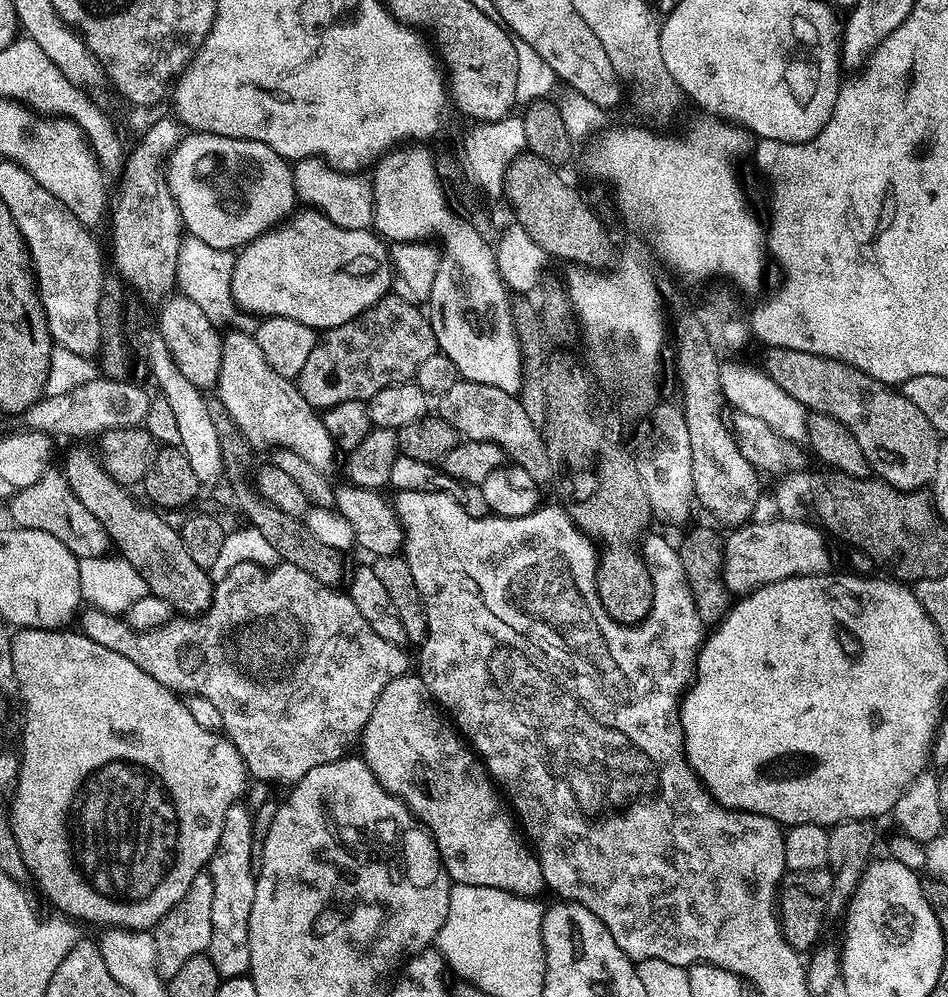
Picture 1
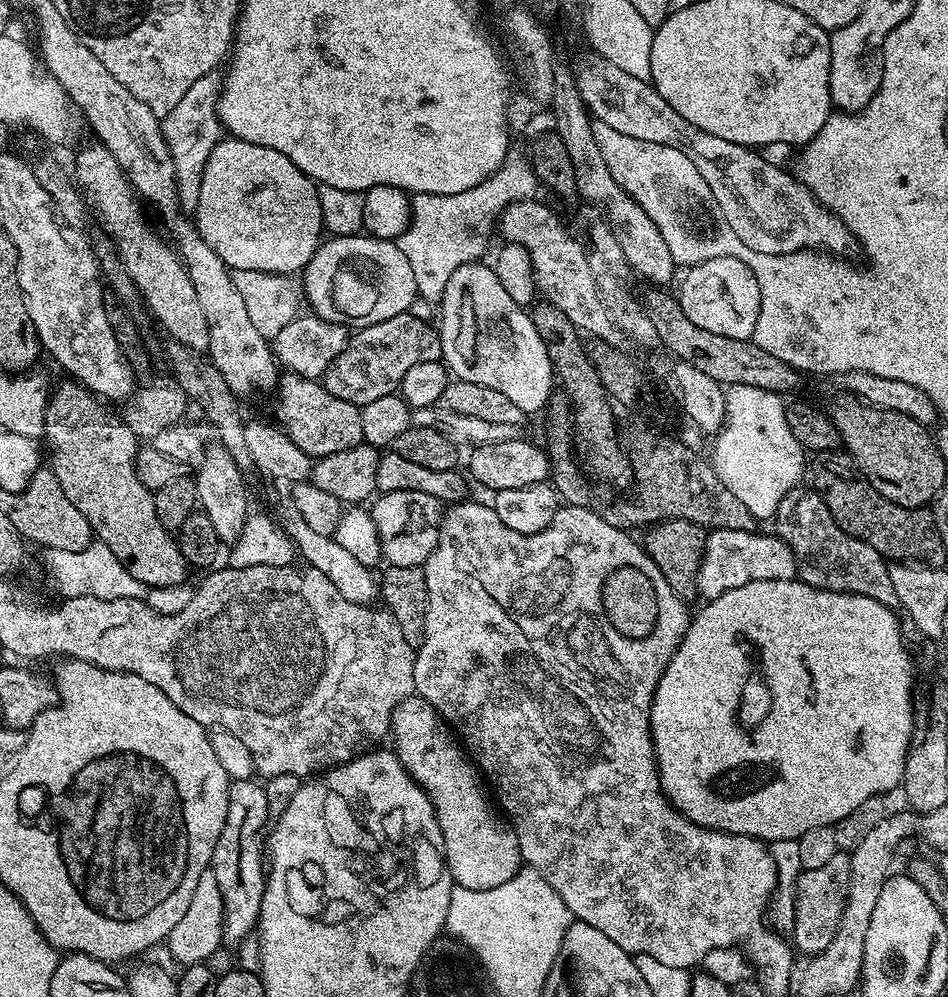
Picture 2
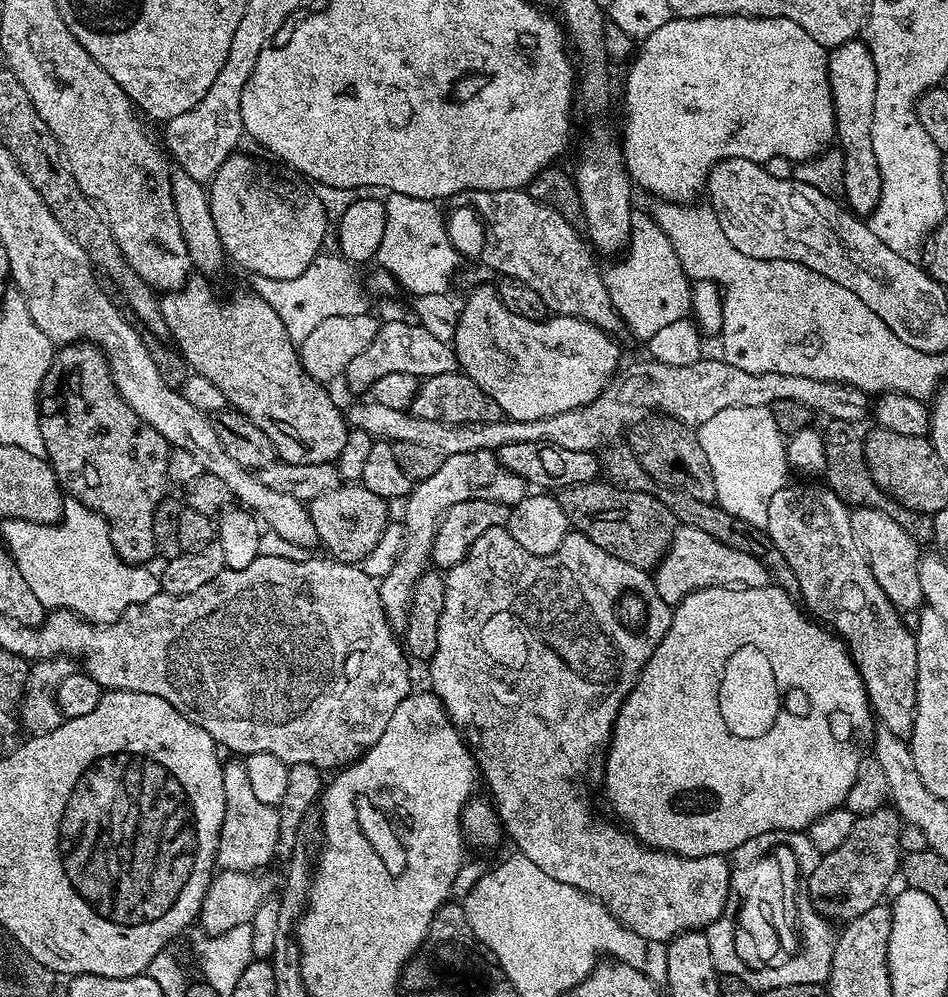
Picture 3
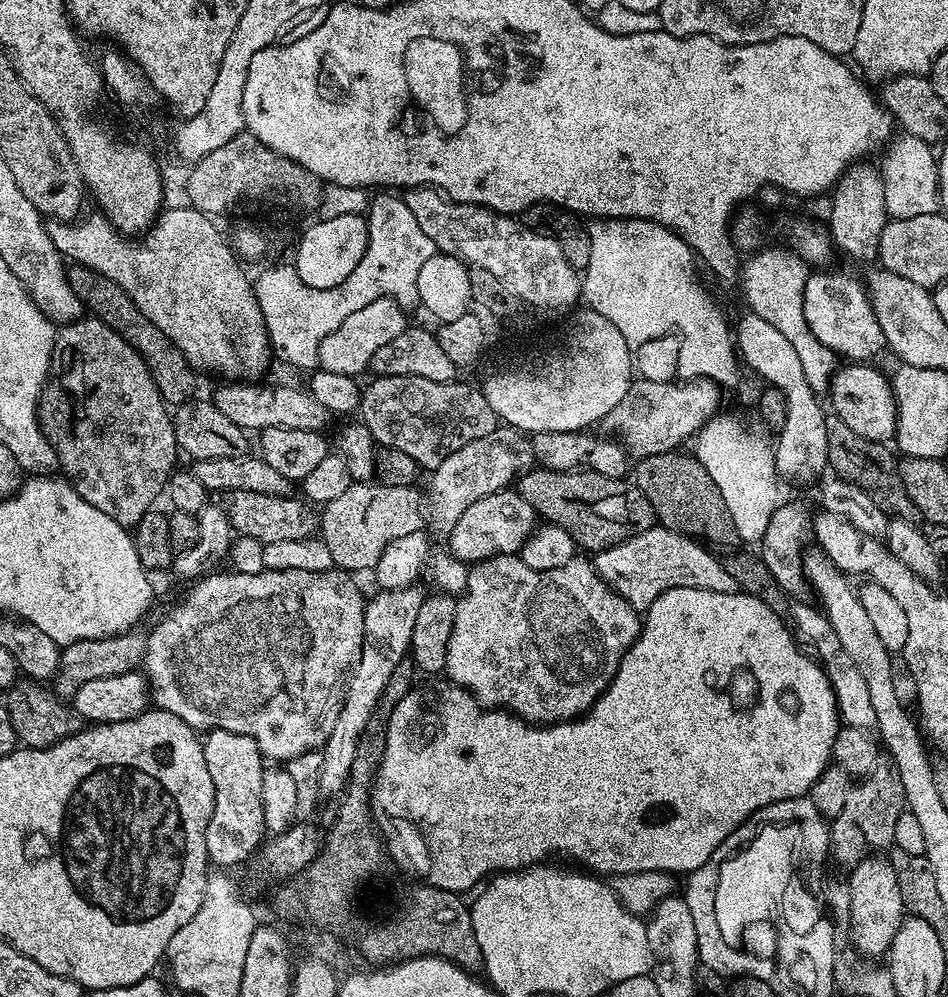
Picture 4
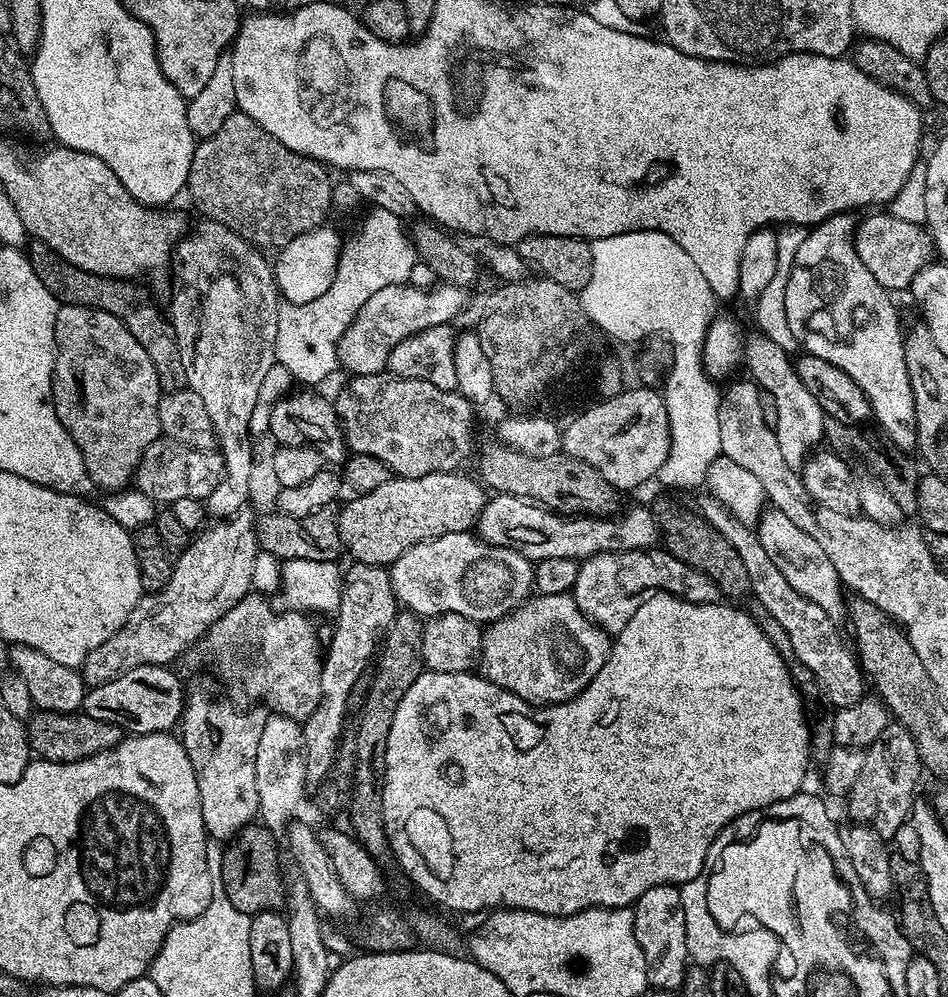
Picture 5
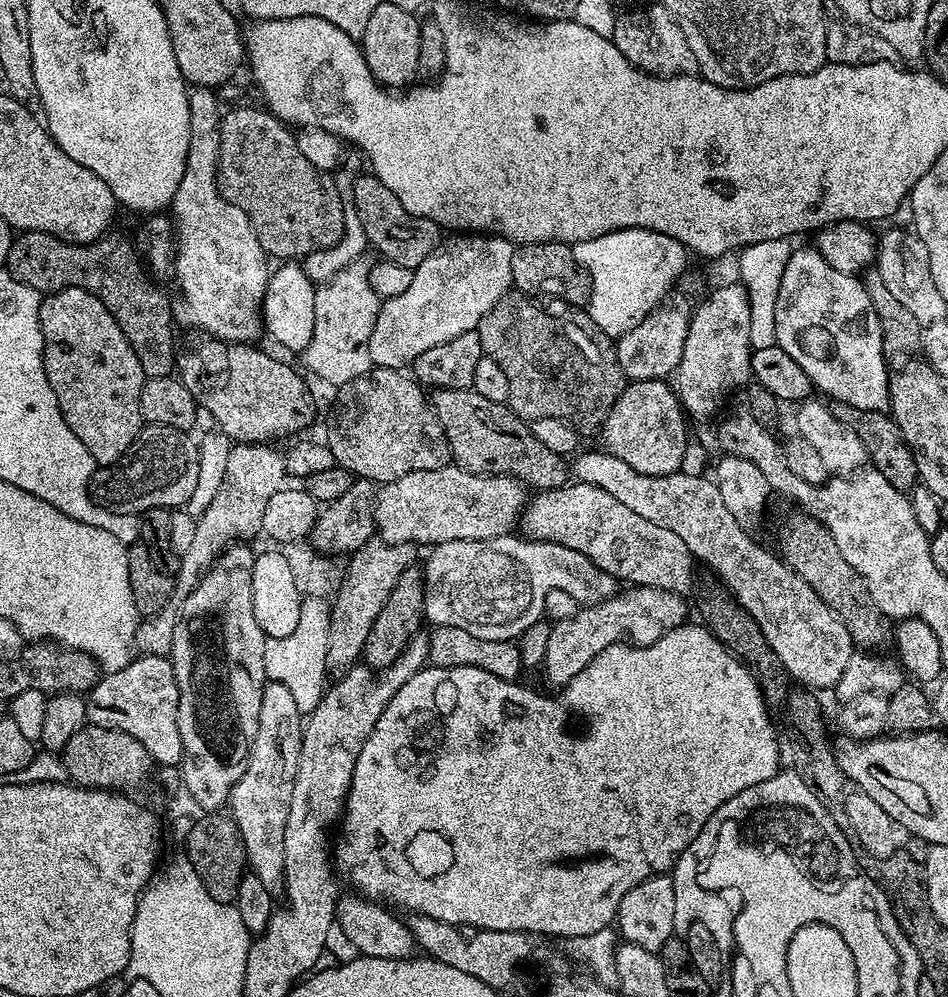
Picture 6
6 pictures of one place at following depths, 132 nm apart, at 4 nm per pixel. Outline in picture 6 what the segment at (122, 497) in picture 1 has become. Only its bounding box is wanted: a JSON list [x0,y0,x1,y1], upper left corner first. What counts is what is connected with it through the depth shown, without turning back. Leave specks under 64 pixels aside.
[40,288,145,465]

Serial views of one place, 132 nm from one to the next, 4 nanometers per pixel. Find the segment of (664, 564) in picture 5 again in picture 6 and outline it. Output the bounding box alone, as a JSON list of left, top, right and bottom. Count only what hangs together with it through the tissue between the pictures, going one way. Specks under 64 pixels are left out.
[544,586,685,688]

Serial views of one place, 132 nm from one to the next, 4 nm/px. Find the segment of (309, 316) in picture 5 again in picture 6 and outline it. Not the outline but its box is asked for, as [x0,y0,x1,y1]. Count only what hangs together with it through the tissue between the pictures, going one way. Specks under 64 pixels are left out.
[304,258,382,386]

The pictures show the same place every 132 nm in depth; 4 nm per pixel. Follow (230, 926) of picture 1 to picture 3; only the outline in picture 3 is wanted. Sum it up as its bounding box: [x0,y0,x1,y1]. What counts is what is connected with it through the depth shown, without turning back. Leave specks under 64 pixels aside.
[216,758,280,873]

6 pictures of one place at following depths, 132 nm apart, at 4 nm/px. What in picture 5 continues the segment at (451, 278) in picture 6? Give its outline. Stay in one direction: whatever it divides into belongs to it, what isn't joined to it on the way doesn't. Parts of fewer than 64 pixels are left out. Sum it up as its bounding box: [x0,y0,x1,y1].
[336,283,465,376]

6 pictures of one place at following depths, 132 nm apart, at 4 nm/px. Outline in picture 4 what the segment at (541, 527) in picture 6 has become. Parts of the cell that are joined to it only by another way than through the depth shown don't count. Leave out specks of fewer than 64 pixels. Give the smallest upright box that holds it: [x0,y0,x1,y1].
[446,490,537,566]

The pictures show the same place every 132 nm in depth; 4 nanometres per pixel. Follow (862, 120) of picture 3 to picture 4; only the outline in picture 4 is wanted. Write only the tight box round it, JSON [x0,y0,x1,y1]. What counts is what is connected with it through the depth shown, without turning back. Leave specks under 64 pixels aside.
[826,162,890,256]

